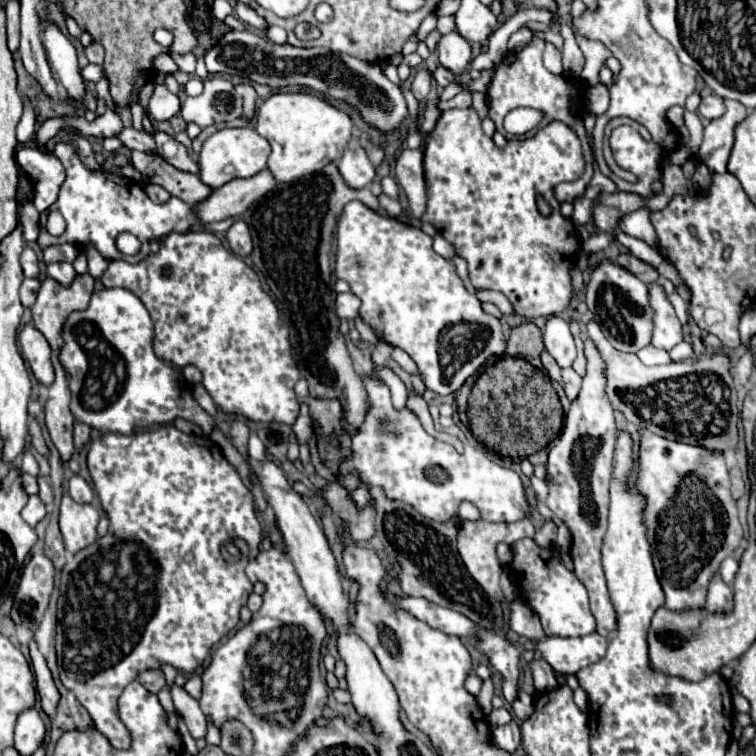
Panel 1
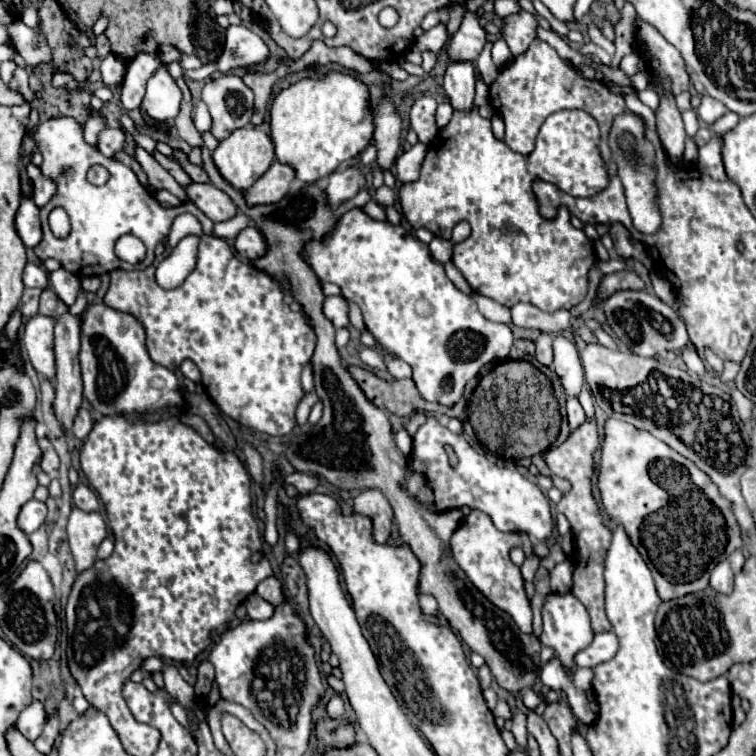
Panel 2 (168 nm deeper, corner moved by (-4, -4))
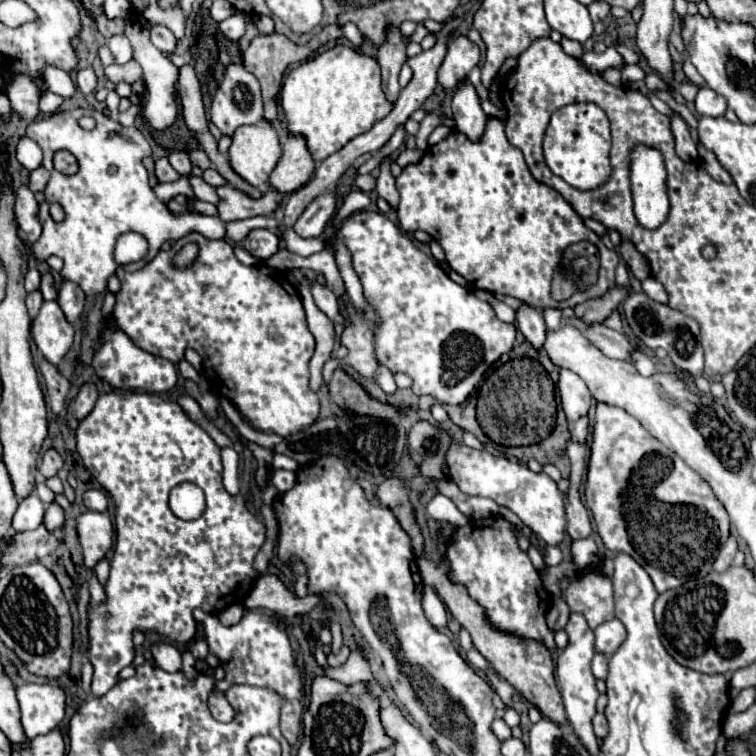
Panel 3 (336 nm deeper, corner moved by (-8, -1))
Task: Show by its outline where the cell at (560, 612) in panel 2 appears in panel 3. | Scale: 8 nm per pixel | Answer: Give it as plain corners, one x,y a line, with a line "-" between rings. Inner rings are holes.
571,613
565,631
569,635
569,645
563,649
563,653
557,659
557,683
561,689
561,697
565,703
569,725
573,727
575,735
581,739
581,743
589,749
589,753
597,755
599,741
597,741
597,737
593,733
593,725
591,725
591,719
595,715
595,703
599,697
599,693
595,689
595,677
591,673
591,659
595,653
595,635
589,629
589,625
585,623
583,615
579,615
579,613

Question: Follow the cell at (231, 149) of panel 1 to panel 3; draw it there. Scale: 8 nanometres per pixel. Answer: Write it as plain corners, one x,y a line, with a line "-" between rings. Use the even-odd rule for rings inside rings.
261,121
255,125
241,125
235,131
229,147
229,161
235,173
247,183
265,187
281,153
277,131
267,121

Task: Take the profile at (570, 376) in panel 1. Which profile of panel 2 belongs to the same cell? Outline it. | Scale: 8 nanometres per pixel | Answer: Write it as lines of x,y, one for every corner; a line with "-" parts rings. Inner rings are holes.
569,396
569,398
567,398
567,416
569,416
569,426
571,426
571,430
575,430
575,428
585,420
585,412
583,412
577,396

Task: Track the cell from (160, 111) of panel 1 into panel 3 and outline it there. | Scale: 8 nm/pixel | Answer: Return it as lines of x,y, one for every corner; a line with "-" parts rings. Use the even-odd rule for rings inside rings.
129,15
125,19
125,37
131,41
133,59
141,65
143,75
145,75
147,97
145,97
145,105
143,105
143,117
153,129
167,129
177,117
175,81
179,75
179,69
167,59
167,55
163,55
159,49
155,49
155,45
149,39
149,29
145,29
141,23
137,23
137,19
133,19
133,15

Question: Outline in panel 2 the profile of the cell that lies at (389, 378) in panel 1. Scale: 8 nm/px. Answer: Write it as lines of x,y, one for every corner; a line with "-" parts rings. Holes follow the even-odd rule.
397,430
395,432
395,442
397,442
397,446
399,446
399,450
405,454
405,456
409,456
409,452
411,452
411,436
409,436
409,432
407,430

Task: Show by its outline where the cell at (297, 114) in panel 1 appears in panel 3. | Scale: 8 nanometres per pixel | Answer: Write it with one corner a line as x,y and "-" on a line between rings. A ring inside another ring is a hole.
335,45
295,67
283,83
281,105
289,121
289,133
307,139
315,161
327,159
353,137
367,133
373,123
393,109
393,103
387,101
381,89
377,59
347,45

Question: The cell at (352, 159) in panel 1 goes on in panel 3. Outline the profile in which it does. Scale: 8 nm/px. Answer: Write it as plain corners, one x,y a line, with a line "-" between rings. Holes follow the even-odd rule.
327,191
325,195
319,195
315,201
307,205
307,209
295,221
293,229
297,235
305,239
319,237
325,231
327,223
331,221
333,213
335,213
335,191

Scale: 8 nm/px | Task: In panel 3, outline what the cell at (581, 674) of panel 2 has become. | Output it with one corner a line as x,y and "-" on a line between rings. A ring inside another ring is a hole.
595,653
595,657
593,657
593,675
595,675
597,679
605,679
605,677
607,677
607,669
609,669
609,665
607,665
607,655

